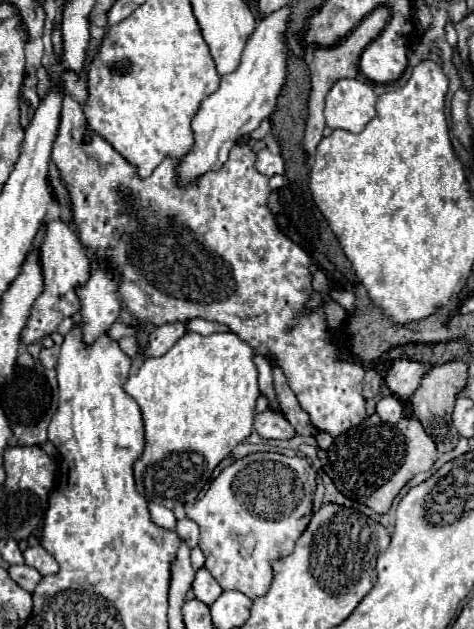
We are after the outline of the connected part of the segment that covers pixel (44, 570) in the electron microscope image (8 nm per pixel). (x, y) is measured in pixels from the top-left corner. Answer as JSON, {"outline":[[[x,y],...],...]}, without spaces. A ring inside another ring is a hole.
{"outline":[[[28,546],[24,550],[24,562],[32,568],[36,568],[42,576],[56,574],[58,572],[58,562],[42,548],[42,546]]]}

